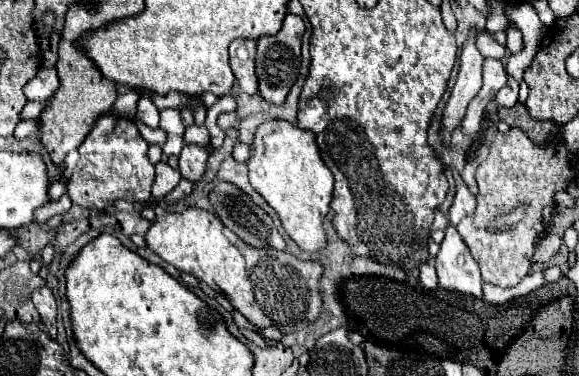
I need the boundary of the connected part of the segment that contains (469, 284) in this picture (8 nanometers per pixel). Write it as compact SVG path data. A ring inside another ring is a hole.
M447 226L441 250L437 254L437 276L443 290L469 294L475 298L483 296L483 280L479 264L475 264L467 244L461 240L459 232L453 226Z

